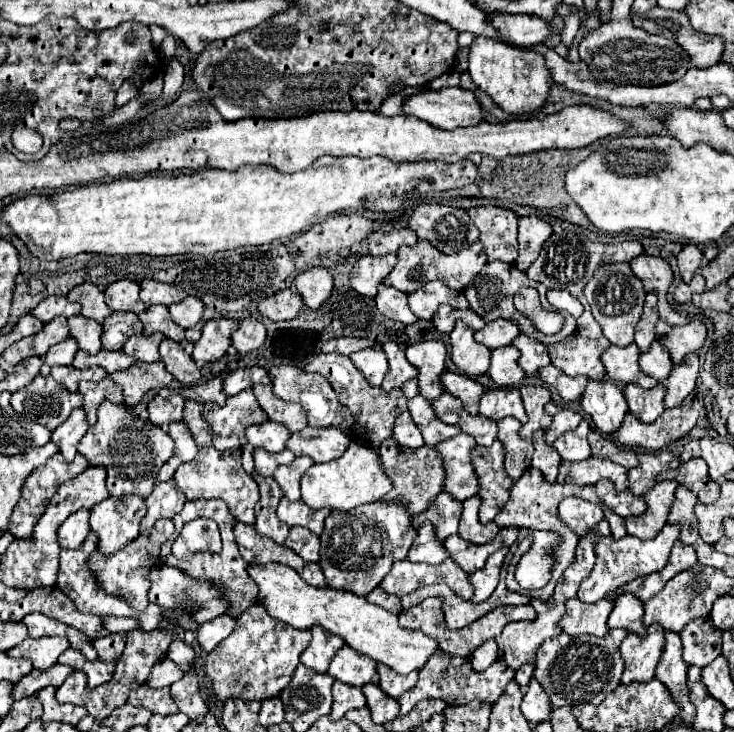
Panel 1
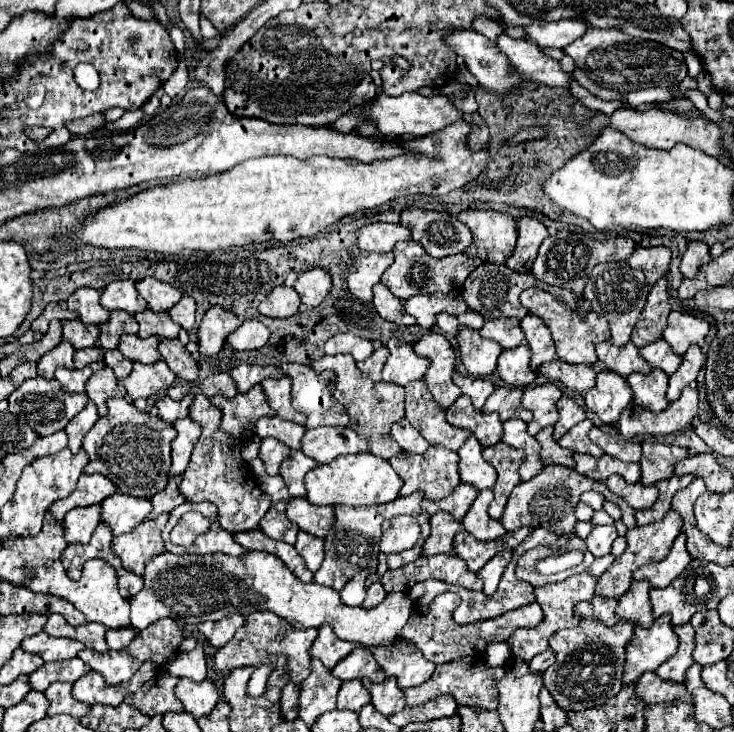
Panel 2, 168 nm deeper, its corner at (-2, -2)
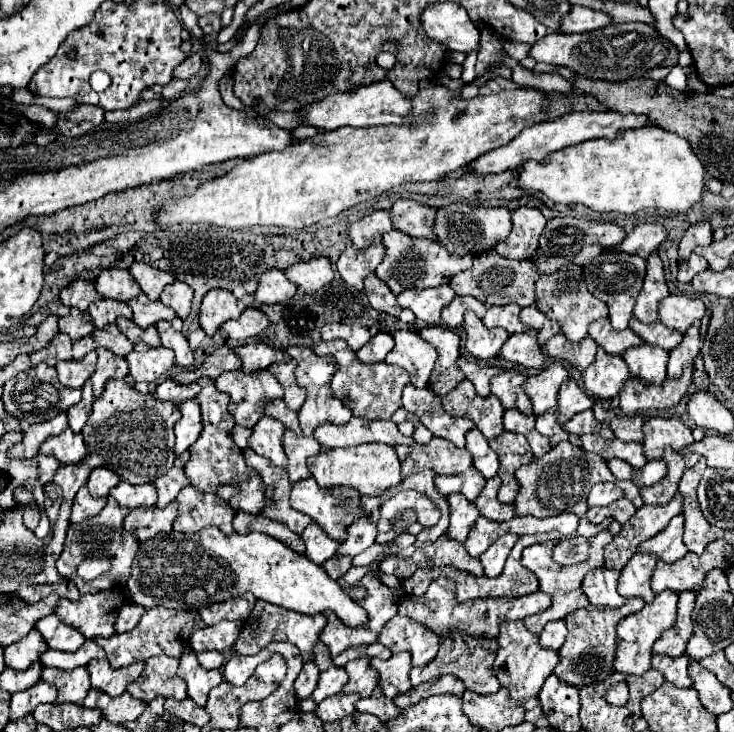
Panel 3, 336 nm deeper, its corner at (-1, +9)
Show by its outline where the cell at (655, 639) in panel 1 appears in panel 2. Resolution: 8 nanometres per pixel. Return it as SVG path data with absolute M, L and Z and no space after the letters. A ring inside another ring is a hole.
M658 617L648 629L636 627L630 645L626 647L624 683L634 683L644 671L656 671L664 659L670 659L678 649L678 637L672 631L670 617Z

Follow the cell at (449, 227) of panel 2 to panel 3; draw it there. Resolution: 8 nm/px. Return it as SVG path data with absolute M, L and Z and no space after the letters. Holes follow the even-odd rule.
M397 200L389 210L389 214L395 230L401 230L413 238L437 240L433 234L435 208L423 206L415 200Z

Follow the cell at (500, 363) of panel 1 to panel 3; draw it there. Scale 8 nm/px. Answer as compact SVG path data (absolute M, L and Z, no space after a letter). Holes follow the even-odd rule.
M535 330L509 336L509 340L501 348L501 354L505 360L525 368L541 368L545 360L545 354L537 342Z

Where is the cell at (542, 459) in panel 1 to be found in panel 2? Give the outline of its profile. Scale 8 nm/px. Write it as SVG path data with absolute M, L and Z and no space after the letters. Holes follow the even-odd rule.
M544 427L538 435L536 441L542 445L540 457L544 465L564 465L564 467L574 467L574 459L572 459L572 451L560 447L554 439L552 439L552 427Z

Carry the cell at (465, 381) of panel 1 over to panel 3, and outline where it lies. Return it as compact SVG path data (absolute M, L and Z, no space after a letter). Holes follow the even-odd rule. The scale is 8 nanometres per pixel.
M459 358L457 366L463 370L465 378L475 384L475 390L477 390L479 396L489 396L491 394L491 386L489 386L491 378L501 372L501 368L497 368L497 366L489 366L485 362L467 360L467 358Z

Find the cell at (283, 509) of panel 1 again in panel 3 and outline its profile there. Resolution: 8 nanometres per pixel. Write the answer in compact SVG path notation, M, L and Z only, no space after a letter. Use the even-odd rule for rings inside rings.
M315 478L299 480L291 488L291 508L309 514L337 542L347 540L347 526L363 518L363 508L359 508L359 504L361 494L355 492L355 488L319 488L319 484L315 484Z

